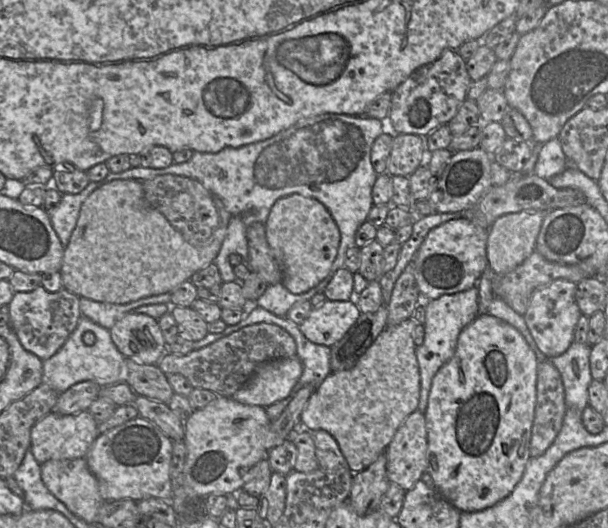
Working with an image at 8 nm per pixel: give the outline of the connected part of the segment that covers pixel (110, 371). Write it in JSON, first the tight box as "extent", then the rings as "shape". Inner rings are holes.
{"extent":[42,315,124,394],"shape":[[[81,315],[76,328],[63,346],[52,357],[43,361],[42,384],[61,394],[84,381],[93,381],[101,387],[124,382],[124,359],[113,343],[110,331]],[[87,331],[95,335],[95,343],[92,345],[85,345],[83,342],[83,334]]]}

